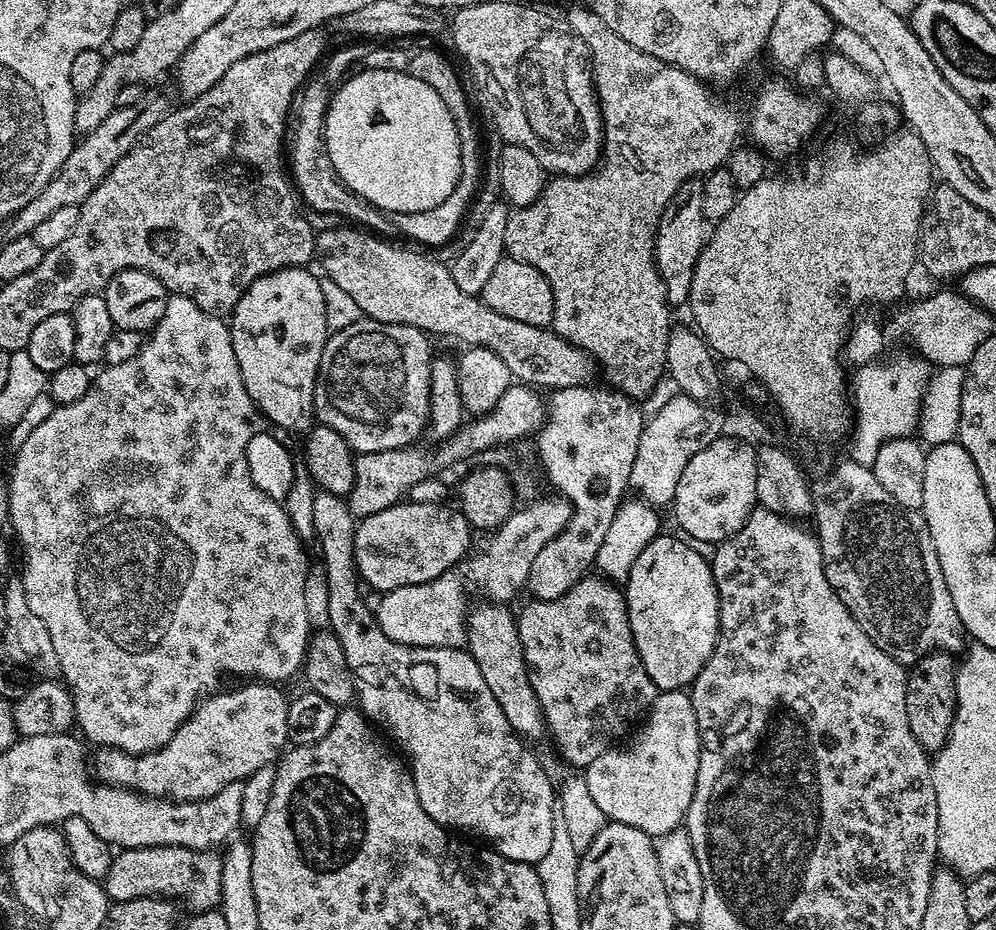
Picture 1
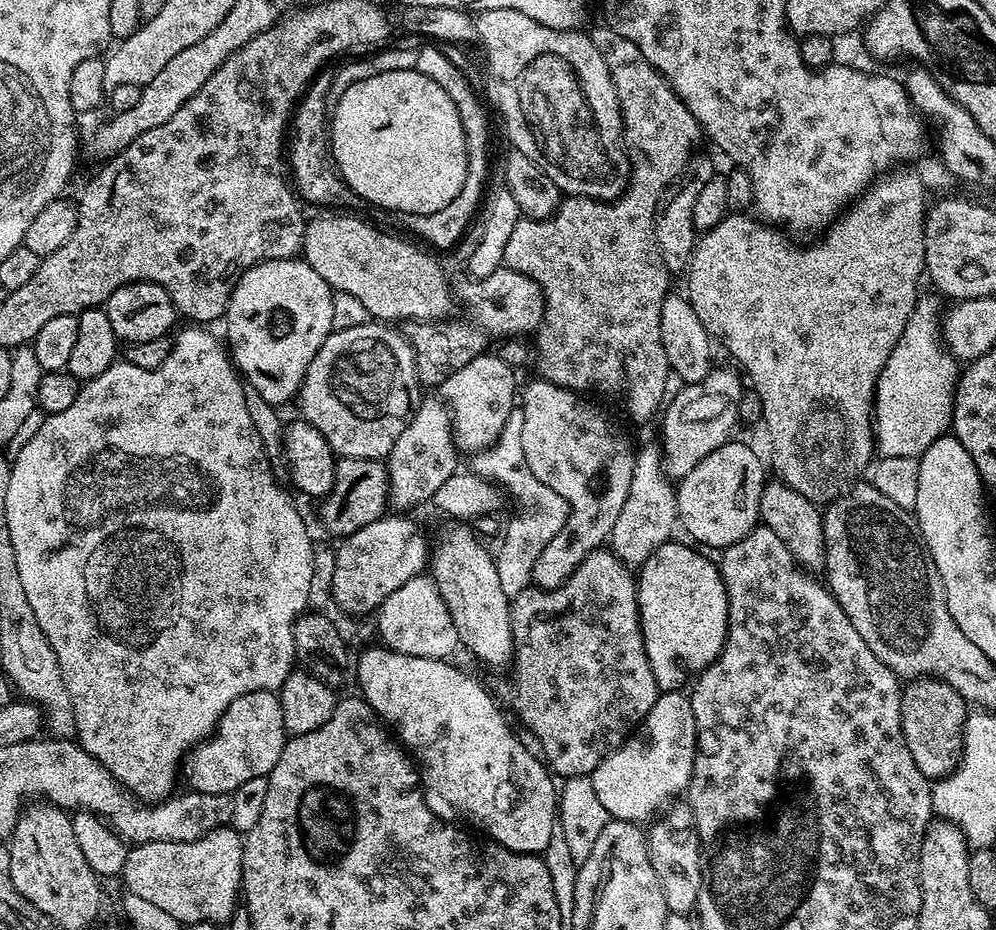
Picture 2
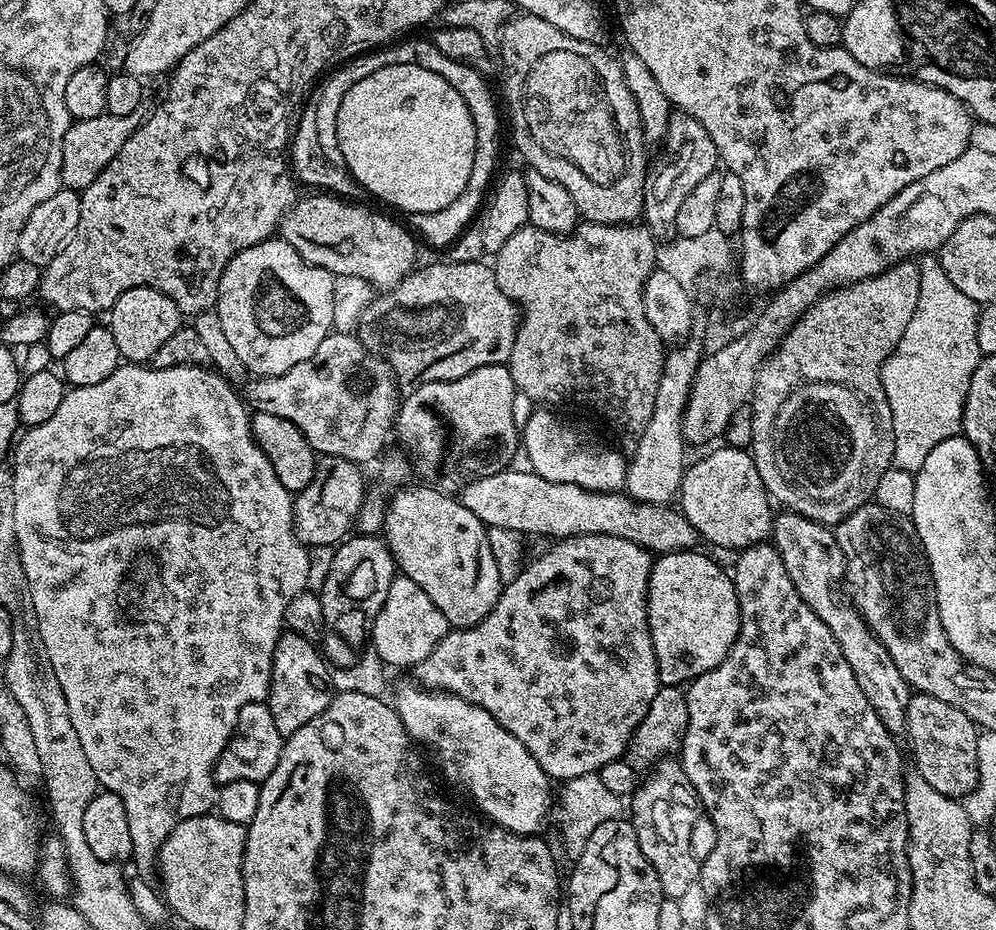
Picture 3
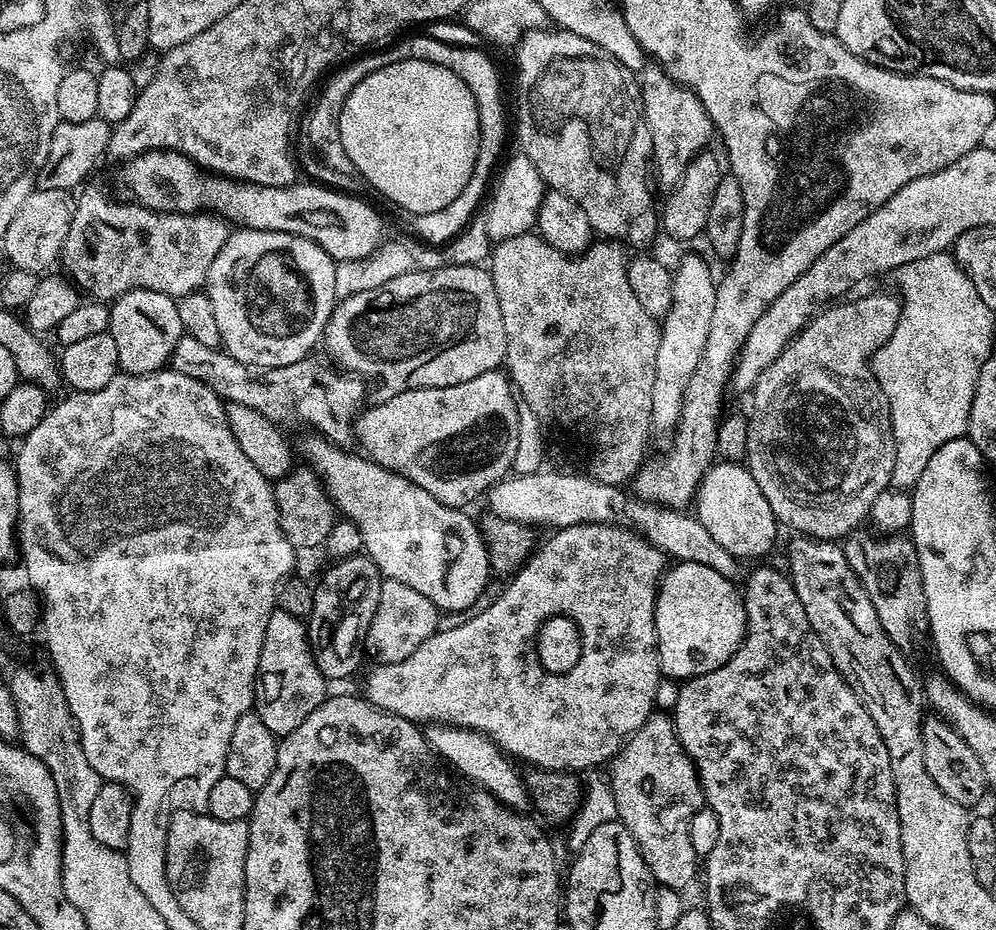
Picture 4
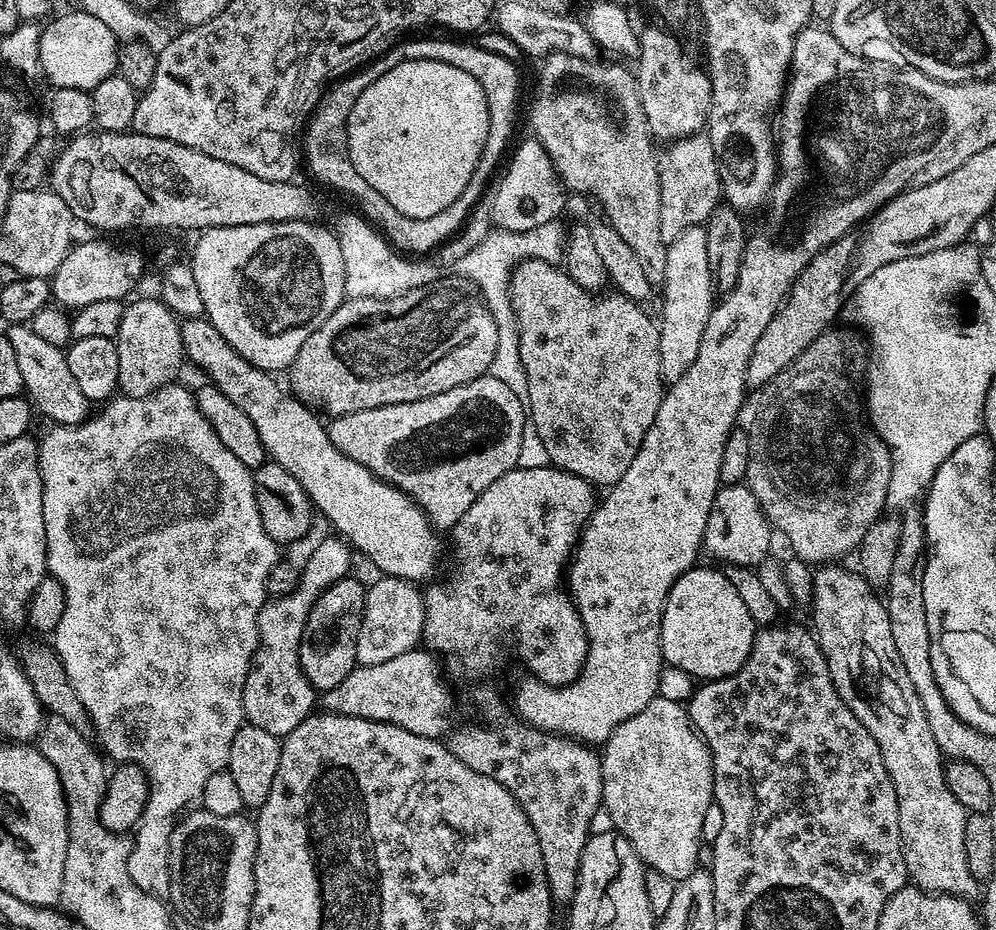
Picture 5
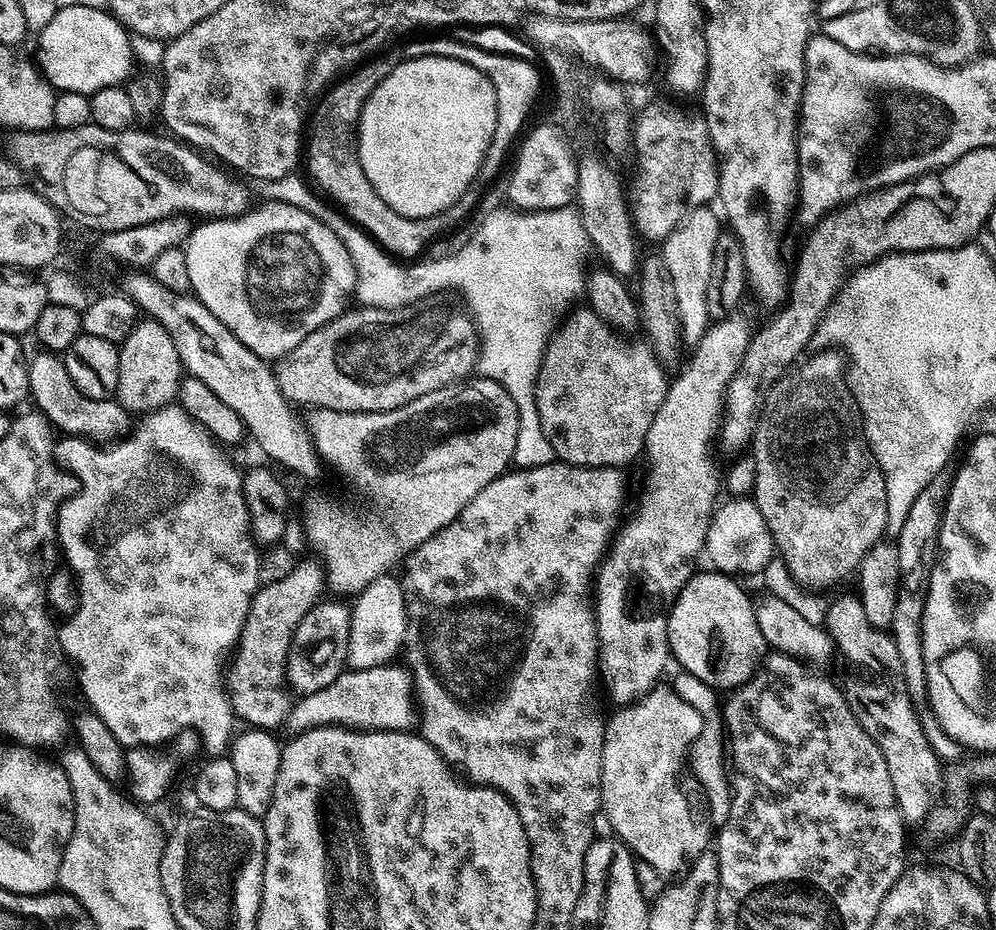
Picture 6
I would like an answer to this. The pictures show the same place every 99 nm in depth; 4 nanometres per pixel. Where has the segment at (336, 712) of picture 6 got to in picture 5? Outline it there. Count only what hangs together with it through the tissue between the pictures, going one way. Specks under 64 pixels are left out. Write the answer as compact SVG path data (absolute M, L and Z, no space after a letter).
M427 650L398 654L398 658L390 658L390 662L378 662L378 666L361 664L353 672L346 674L346 678L338 682L338 686L323 693L318 704L325 712L386 722L402 726L402 730L410 730L410 734L440 738L449 731L452 696L440 677L439 667L441 665L437 657Z

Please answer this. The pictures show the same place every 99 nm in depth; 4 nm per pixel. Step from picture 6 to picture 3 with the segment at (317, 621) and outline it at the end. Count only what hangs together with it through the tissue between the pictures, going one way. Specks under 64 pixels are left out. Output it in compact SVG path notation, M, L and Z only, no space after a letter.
M379 535L355 536L345 539L336 548L330 574L326 574L326 582L322 582L318 590L324 623L318 647L333 669L348 668L355 662L360 647L363 644L365 647L369 639L370 618L376 617L378 610L382 610L382 602L386 602L386 594L390 591L390 582L398 574L396 562Z

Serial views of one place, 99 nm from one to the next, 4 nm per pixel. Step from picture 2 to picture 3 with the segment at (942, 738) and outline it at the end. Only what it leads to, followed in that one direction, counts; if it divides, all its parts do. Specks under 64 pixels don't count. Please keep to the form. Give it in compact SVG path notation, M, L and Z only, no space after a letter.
M924 693L911 695L907 704L906 736L910 738L916 762L915 773L926 779L944 797L964 800L978 782L978 729L966 714L940 698Z

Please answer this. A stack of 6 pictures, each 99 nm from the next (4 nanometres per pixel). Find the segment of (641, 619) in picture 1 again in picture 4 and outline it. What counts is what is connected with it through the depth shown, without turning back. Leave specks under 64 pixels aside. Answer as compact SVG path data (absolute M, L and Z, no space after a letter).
M676 562L665 571L656 594L656 645L658 646L658 654L660 655L660 670L665 677L677 682L691 680L693 676L701 676L710 670L718 670L718 666L722 666L736 653L738 646L744 640L744 631L748 625L746 610L744 609L744 598L741 589L736 587L737 585L733 581L722 578L722 574L718 574L718 570L714 570L710 566L699 564L698 562Z

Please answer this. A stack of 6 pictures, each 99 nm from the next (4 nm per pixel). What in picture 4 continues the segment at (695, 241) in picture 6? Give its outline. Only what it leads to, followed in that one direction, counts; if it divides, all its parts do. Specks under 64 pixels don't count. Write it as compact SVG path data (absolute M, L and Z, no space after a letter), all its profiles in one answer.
M688 256L672 273L672 305L660 324L658 359L654 366L654 406L652 427L657 433L671 433L680 421L682 398L686 386L704 357L706 337L710 335L710 321L714 315L717 281L712 280L708 264L700 256Z

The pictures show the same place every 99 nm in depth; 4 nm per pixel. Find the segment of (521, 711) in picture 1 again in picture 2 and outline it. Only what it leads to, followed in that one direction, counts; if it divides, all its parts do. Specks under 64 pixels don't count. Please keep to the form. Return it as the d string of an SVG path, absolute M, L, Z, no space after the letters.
M468 526L452 528L440 540L440 545L435 545L430 556L430 575L436 581L438 590L446 602L446 610L450 610L450 618L458 630L461 645L469 648L478 659L490 667L496 668L499 664L507 665L512 658L512 610L510 599L502 592L499 582L498 570L493 553L480 545L480 540L468 529Z

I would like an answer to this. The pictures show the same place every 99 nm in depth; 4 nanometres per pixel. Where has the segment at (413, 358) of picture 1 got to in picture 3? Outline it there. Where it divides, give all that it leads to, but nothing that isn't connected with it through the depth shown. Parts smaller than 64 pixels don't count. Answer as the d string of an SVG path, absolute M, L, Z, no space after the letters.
M339 330L329 332L326 338L322 338L322 346L318 346L318 350L314 350L306 362L298 362L298 366L286 374L257 376L249 379L247 384L248 389L242 392L242 396L249 409L278 414L278 418L294 422L294 426L302 430L306 442L310 442L310 446L321 457L337 456L361 466L367 465L367 460L374 459L383 450L384 439L387 436L389 439L390 429L396 419L398 384L391 368L365 348L359 335L347 336Z

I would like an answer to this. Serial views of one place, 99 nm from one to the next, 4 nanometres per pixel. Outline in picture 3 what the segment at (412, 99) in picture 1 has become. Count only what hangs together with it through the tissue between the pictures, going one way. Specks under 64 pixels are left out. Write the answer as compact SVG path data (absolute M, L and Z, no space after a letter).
M391 64L382 70L374 70L370 78L362 78L355 86L350 86L346 90L346 98L342 98L342 106L338 110L338 126L336 133L340 139L340 149L344 159L343 167L364 188L365 193L373 194L380 200L385 200L388 204L393 204L396 208L401 208L404 214L414 212L433 212L442 210L466 190L466 182L470 182L470 170L474 170L474 150L476 149L476 131L474 130L474 118L470 118L470 110L466 110L466 102L462 102L462 94L446 82L434 70L426 70L417 64Z

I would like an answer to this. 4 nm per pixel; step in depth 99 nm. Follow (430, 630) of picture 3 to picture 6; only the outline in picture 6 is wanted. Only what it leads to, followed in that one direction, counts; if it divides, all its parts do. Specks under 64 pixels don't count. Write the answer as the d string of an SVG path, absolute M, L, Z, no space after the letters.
M395 575L379 576L355 597L350 611L350 638L348 639L347 667L377 668L383 664L392 664L404 646L404 635L408 619L406 618L406 602L404 586Z

